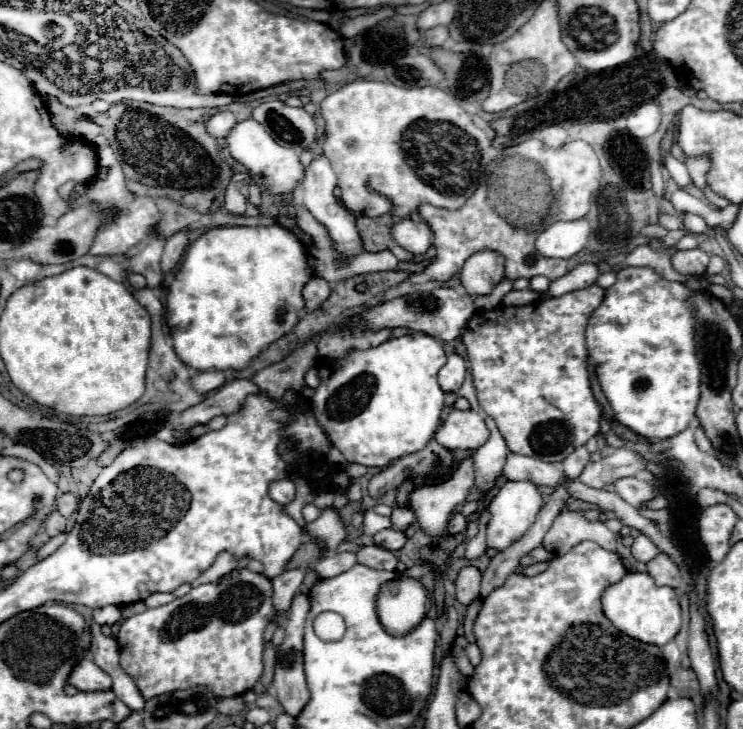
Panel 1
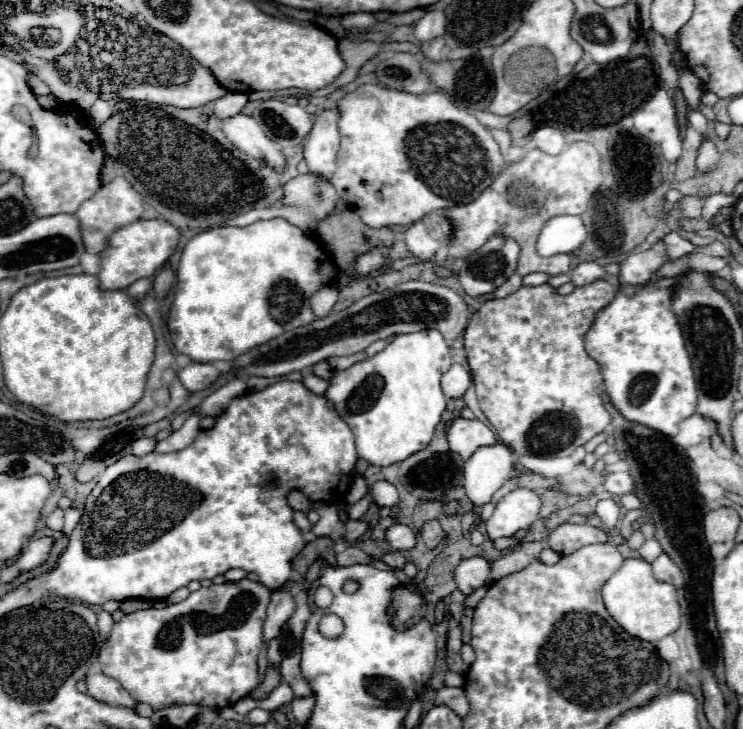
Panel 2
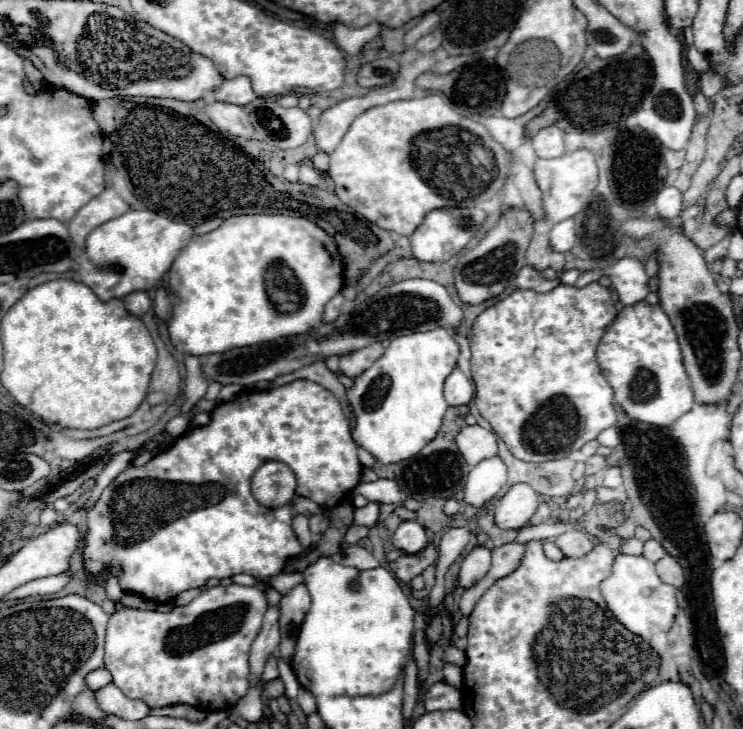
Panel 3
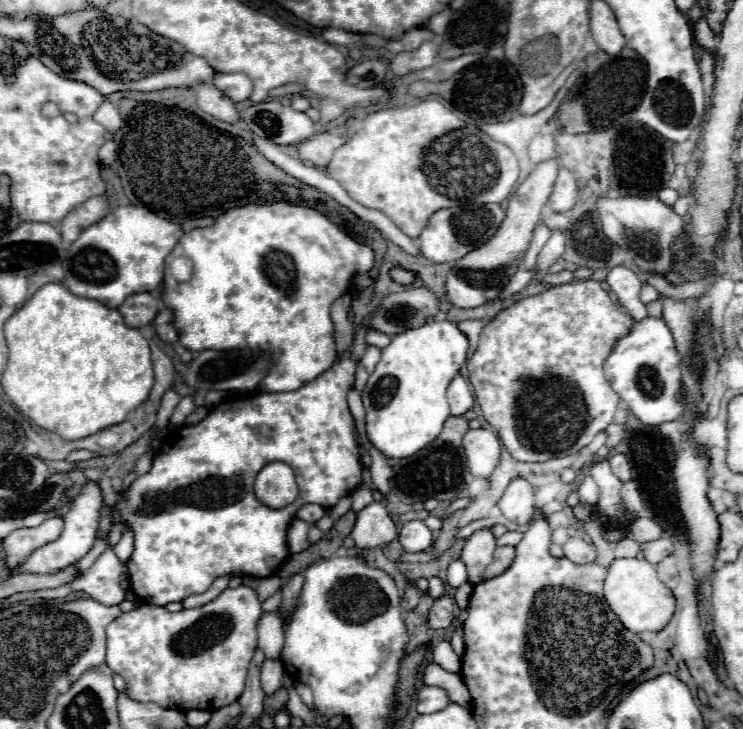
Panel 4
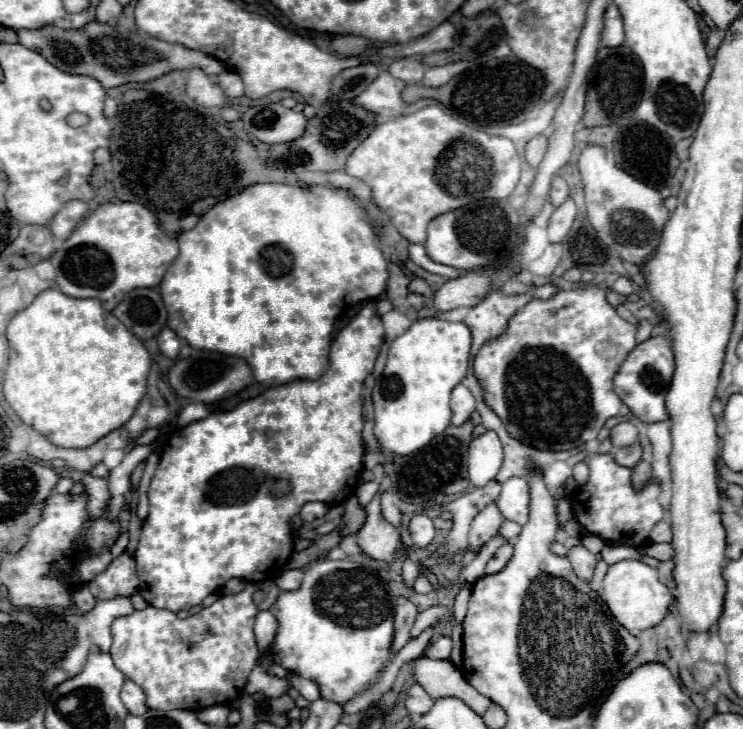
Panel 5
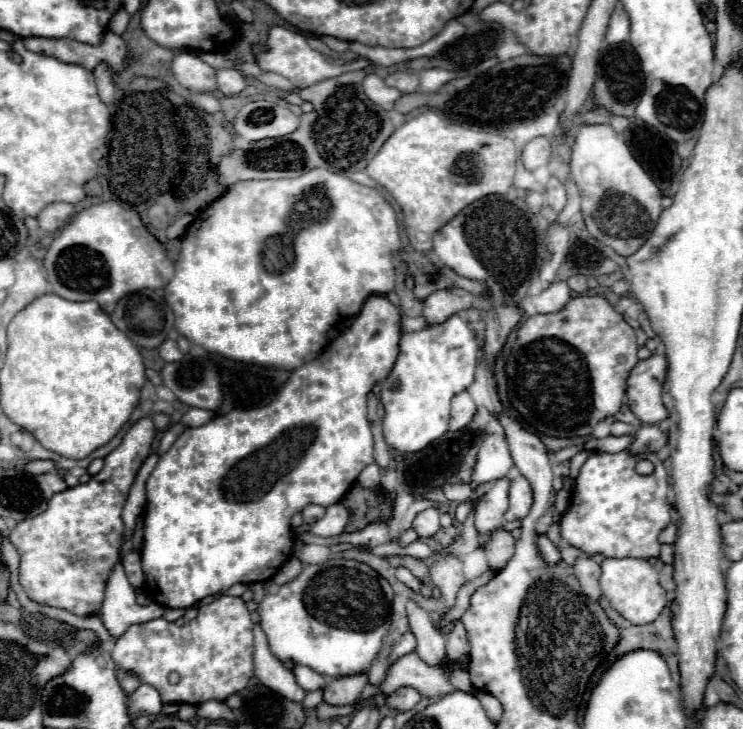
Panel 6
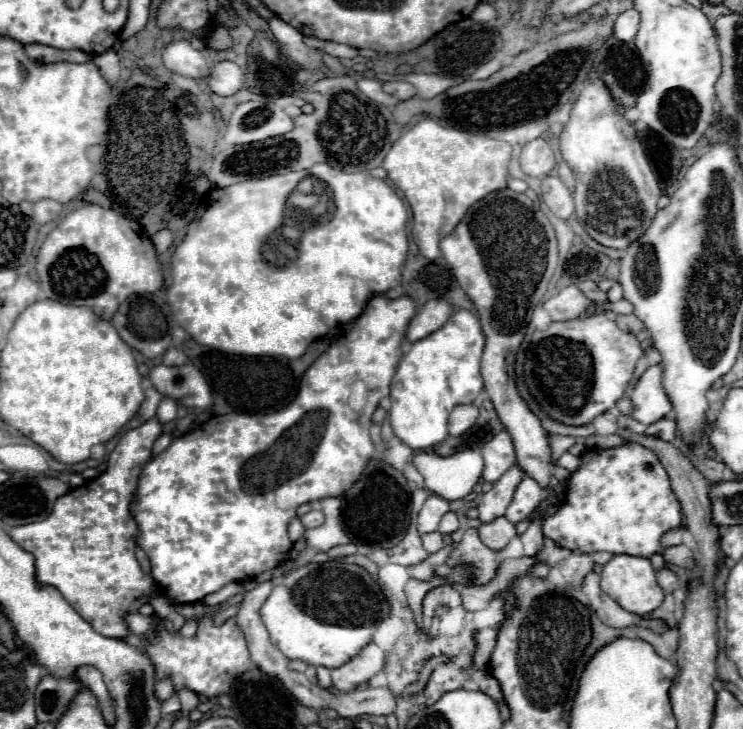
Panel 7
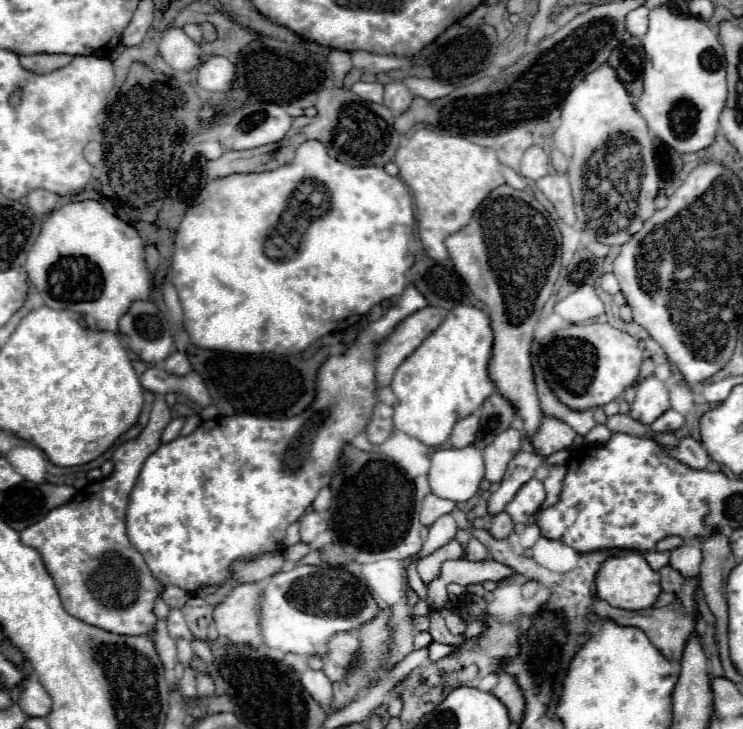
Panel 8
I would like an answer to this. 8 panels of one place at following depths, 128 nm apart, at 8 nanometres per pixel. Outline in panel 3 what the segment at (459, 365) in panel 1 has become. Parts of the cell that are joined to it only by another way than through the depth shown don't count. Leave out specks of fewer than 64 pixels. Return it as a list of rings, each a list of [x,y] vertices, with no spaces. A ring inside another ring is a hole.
[[[456,368],[444,384],[444,398],[450,406],[464,406],[474,396],[474,384]]]

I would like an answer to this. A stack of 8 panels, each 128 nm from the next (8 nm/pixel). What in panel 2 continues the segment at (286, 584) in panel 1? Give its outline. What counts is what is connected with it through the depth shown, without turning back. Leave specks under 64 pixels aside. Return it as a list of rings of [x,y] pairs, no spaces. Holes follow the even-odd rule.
[[[282,588],[274,590],[272,592],[272,602],[268,606],[268,616],[264,620],[264,636],[262,636],[262,640],[264,642],[274,640],[280,634],[280,628],[284,626],[284,622],[292,616],[292,612],[294,612],[294,596],[292,596],[292,592],[284,592]]]

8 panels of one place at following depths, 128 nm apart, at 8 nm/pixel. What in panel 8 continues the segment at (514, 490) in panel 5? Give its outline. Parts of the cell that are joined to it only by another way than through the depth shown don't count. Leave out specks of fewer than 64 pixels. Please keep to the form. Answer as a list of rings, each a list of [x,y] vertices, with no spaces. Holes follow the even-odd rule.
[[[532,478],[530,482],[526,482],[518,494],[514,496],[514,500],[506,506],[506,512],[510,514],[510,518],[518,524],[518,522],[528,522],[528,518],[532,514],[536,514],[542,506],[542,502],[546,500],[546,490],[542,486],[540,480]]]

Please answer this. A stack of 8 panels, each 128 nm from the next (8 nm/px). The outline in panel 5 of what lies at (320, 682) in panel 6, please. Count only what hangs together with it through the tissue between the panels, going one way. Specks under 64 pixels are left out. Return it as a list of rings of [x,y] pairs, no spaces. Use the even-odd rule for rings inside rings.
[[[288,674],[286,676],[288,680],[290,680],[290,684],[306,698],[306,700],[318,700],[320,698],[320,686],[316,684],[316,682],[312,682],[312,680],[308,680],[308,678],[302,678],[302,676],[298,676],[298,674]]]

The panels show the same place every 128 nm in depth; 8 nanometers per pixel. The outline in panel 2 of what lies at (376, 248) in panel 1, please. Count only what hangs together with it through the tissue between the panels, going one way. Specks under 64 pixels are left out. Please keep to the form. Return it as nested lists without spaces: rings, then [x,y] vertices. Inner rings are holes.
[[[338,210],[318,222],[316,232],[328,244],[338,268],[350,270],[358,256],[372,248],[390,248],[394,244],[394,230],[366,226],[354,210]]]

